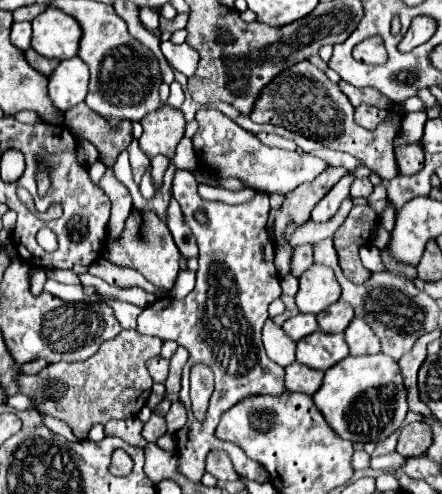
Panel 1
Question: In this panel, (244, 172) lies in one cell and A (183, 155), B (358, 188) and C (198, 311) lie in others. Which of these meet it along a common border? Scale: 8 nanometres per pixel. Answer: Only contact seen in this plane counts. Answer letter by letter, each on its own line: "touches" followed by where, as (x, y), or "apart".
A: touches (195, 152)
B: apart
C: touches (262, 192)

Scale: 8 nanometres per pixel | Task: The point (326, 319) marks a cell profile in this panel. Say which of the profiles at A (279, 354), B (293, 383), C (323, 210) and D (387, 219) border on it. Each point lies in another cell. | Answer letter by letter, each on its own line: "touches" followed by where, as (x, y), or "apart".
A: apart
B: apart
C: apart
D: apart

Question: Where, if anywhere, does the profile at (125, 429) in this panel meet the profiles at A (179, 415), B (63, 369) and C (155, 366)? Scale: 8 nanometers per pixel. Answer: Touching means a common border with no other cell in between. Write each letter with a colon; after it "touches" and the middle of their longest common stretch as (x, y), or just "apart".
A: apart
B: touches (119, 419)
C: apart

